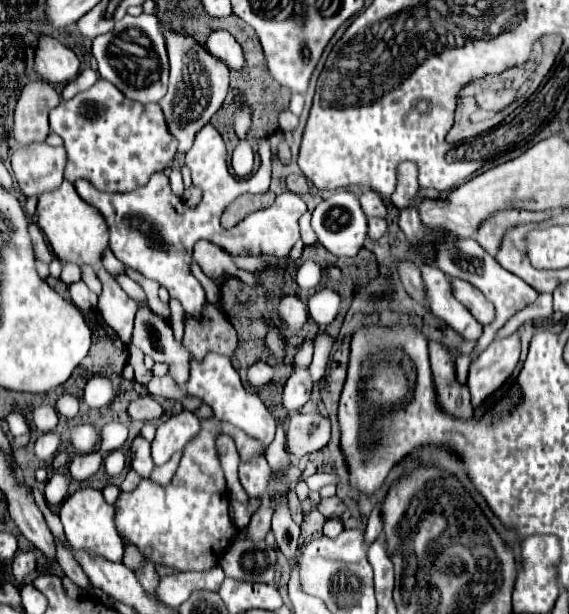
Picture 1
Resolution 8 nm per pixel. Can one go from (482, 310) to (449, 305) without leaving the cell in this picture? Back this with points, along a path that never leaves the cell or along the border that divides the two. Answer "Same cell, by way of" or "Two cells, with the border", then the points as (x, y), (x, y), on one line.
Two cells, with the border (452, 279), (452, 293), (455, 295), (455, 298), (467, 307), (467, 310), (477, 319), (477, 322), (484, 325)

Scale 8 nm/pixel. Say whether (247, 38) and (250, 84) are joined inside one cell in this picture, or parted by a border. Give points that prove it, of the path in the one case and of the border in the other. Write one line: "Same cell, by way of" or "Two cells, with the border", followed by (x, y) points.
Same cell, by way of (261, 64)

